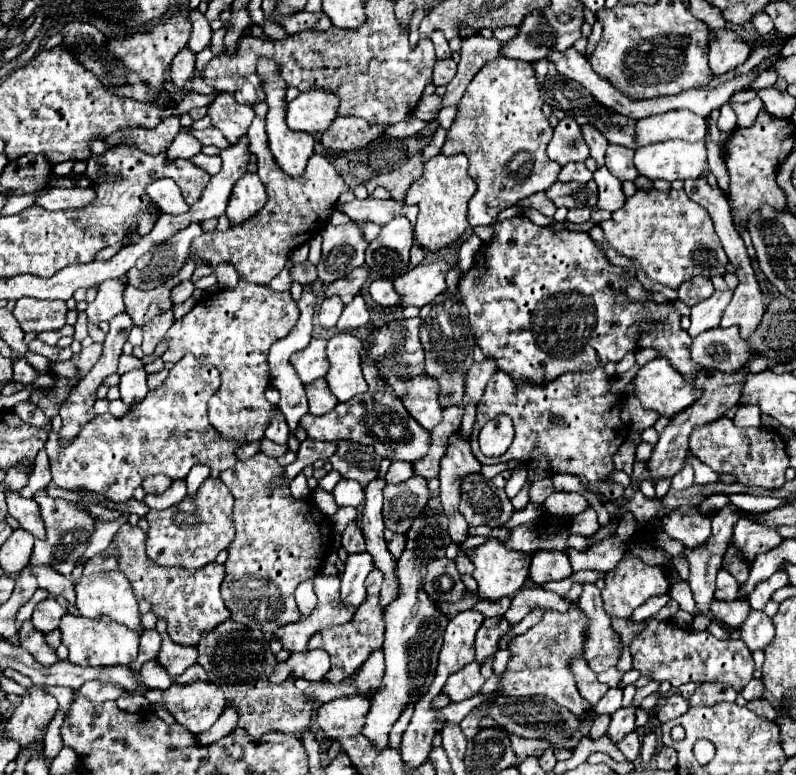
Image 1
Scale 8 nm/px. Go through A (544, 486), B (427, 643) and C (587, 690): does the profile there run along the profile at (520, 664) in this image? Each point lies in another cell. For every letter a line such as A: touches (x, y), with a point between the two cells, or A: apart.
A: apart
B: apart
C: touches (574, 680)

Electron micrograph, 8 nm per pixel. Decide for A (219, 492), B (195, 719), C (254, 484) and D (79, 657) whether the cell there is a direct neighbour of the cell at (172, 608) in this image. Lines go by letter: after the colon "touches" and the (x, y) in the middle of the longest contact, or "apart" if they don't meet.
A: touches (166, 566)
B: apart
C: touches (221, 595)
D: apart

